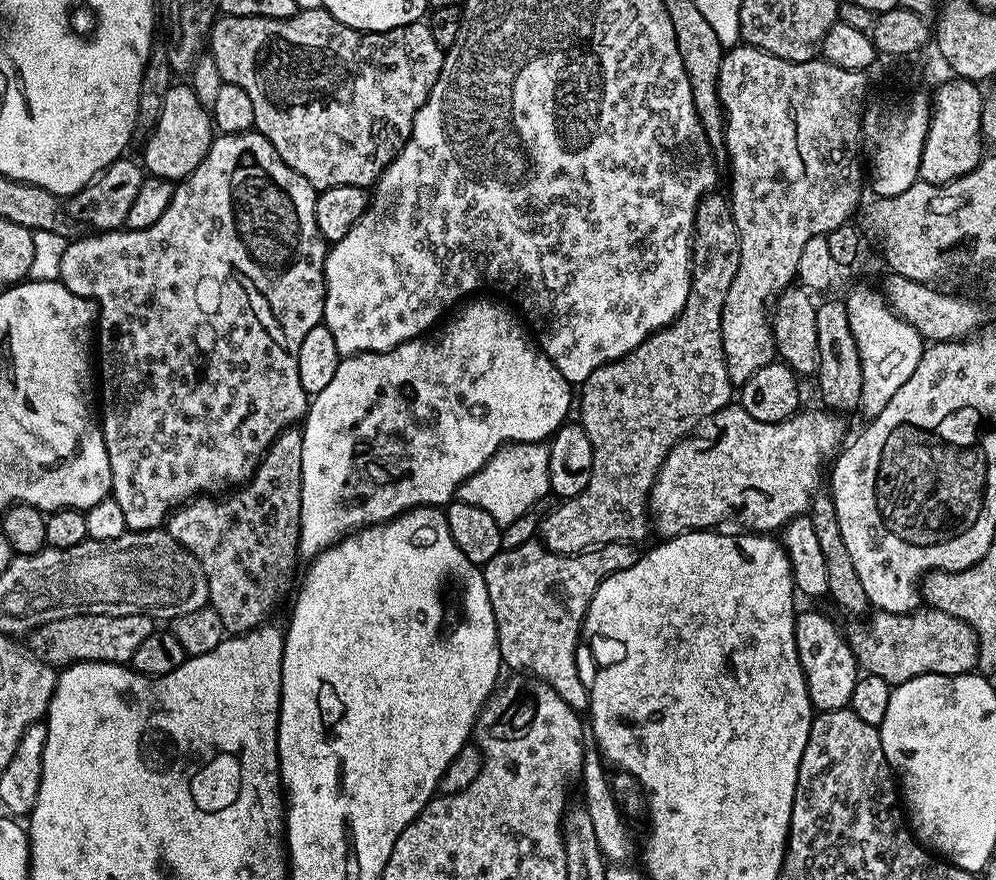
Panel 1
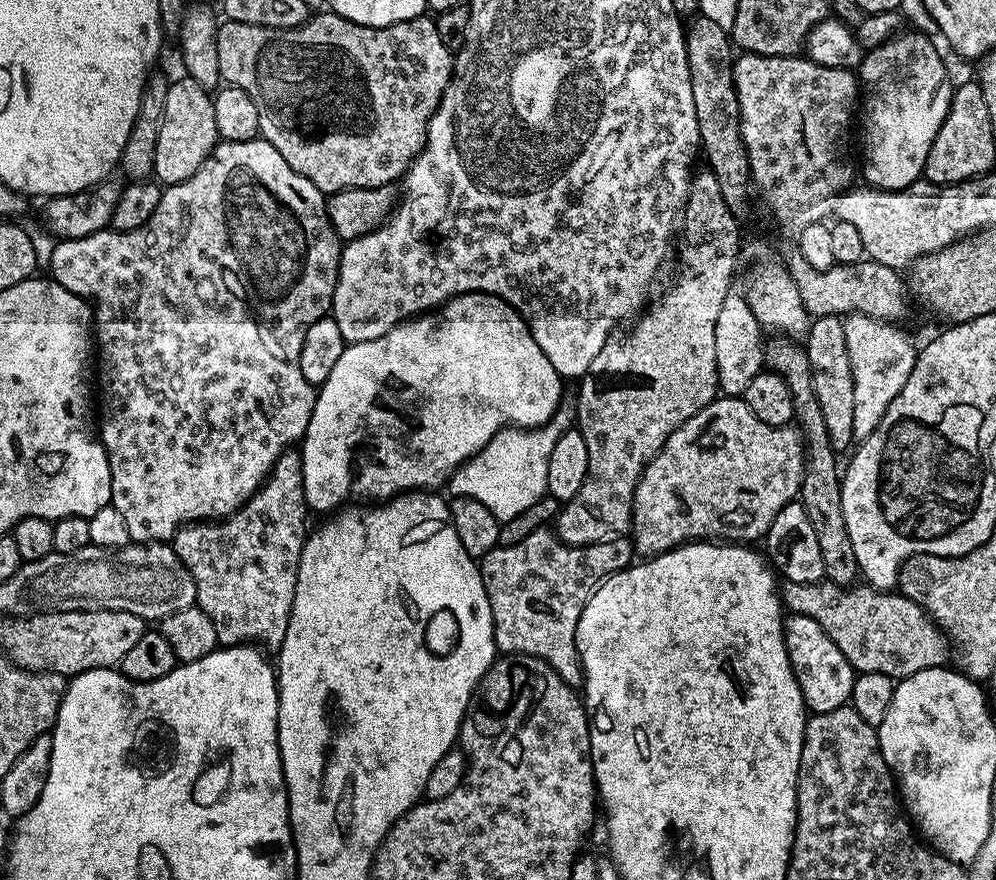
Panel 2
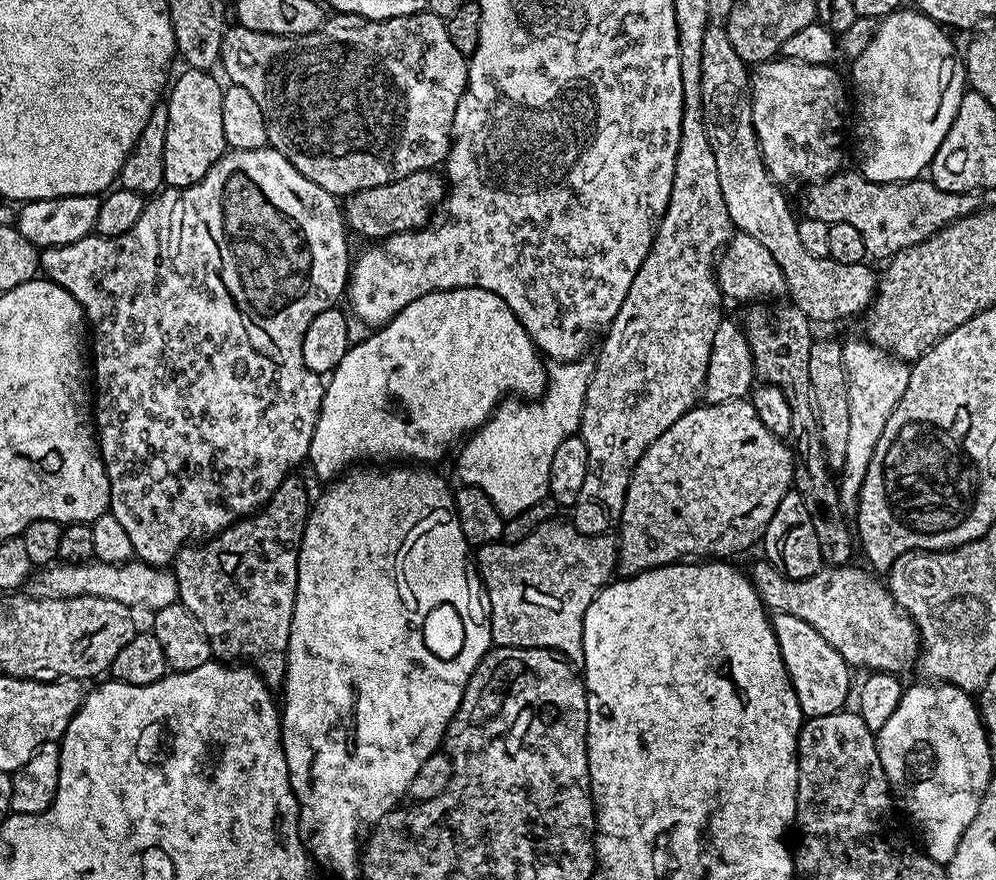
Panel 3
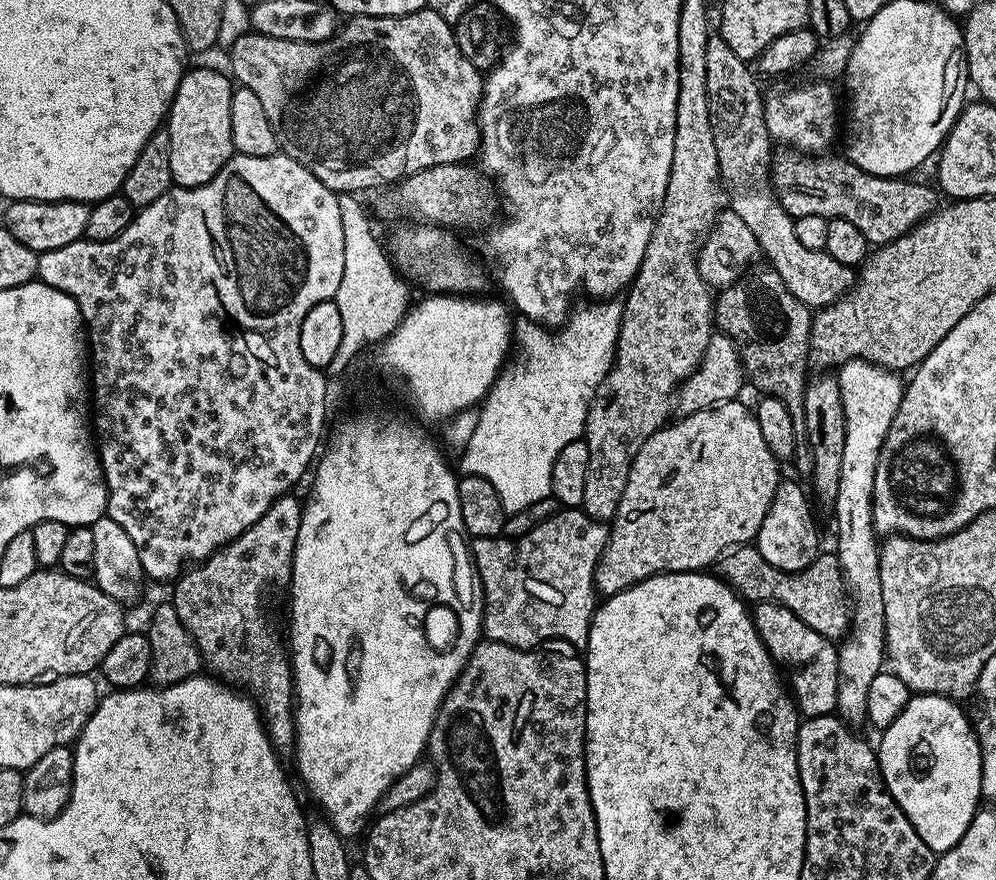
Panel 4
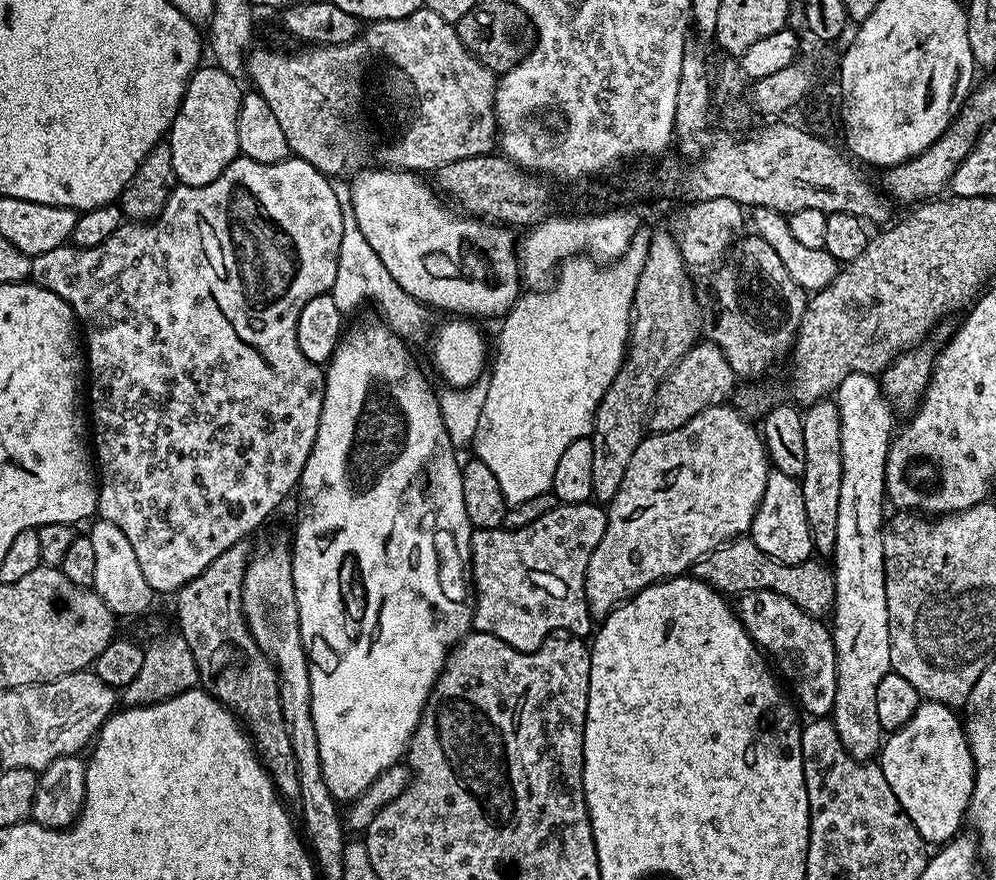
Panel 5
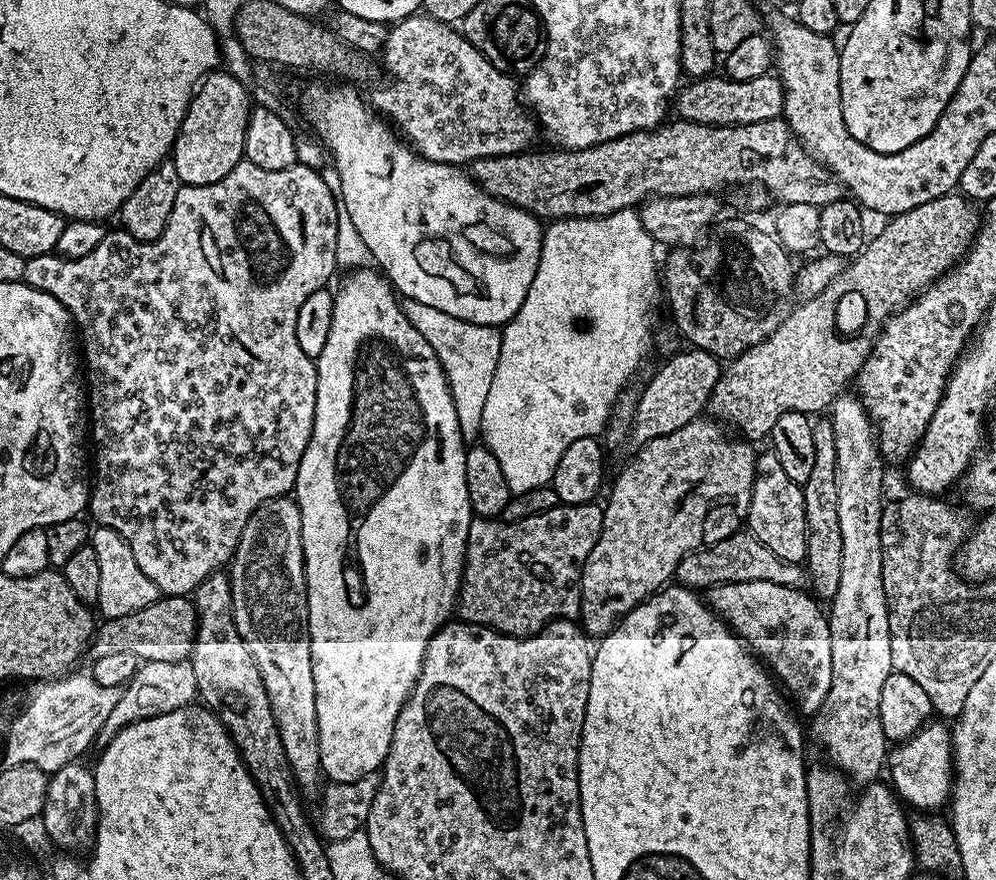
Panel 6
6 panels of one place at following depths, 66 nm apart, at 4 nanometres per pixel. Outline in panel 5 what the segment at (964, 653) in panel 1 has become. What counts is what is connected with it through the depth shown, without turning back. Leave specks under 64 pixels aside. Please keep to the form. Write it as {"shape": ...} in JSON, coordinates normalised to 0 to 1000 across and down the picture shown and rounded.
{"shape":[[[735,611],[730,616],[716,623],[700,641],[695,642],[693,650],[698,658],[735,680],[742,680],[757,670],[773,670],[777,675],[785,675],[785,680],[793,680],[797,689],[820,702],[836,694],[839,684],[839,657],[836,647],[832,642],[830,645],[826,635],[812,634],[804,641],[787,641],[761,625],[754,611]]]}

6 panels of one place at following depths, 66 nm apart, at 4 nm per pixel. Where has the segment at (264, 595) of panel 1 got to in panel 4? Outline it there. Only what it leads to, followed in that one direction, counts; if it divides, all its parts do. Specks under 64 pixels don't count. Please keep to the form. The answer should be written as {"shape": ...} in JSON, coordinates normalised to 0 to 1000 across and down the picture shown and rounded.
{"shape":[[[286,561],[277,567],[239,611],[235,611],[218,627],[202,636],[196,643],[190,644],[176,660],[171,684],[175,693],[179,693],[179,702],[183,702],[183,711],[191,716],[195,730],[201,740],[204,758],[216,772],[238,783],[244,784],[257,797],[257,803],[265,819],[265,827],[278,859],[282,865],[294,863],[297,852],[297,815],[295,813],[295,778],[293,776],[293,756],[291,741],[281,728],[279,719],[273,715],[269,706],[269,695],[265,692],[265,673],[272,668],[288,669],[293,661],[293,635],[299,616],[299,598],[305,583],[302,569],[296,568],[296,563]]]}

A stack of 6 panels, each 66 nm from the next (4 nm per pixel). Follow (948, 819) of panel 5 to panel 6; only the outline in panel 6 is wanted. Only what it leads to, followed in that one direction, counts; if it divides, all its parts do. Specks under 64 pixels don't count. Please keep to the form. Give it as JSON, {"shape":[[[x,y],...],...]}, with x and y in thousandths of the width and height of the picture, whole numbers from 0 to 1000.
{"shape":[[[929,823],[912,841],[901,844],[890,865],[891,876],[896,876],[894,891],[901,906],[909,915],[917,914],[918,917],[924,918],[920,920],[936,920],[932,918],[944,918],[947,914],[949,917],[956,902],[956,834],[953,824],[948,823]]]}

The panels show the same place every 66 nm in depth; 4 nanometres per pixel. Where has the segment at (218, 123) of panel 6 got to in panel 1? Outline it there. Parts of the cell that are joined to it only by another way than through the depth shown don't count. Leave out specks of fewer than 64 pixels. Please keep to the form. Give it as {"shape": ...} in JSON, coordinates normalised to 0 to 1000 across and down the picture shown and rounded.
{"shape":[[[174,94],[171,102],[167,102],[167,111],[163,116],[161,133],[153,144],[152,150],[148,151],[145,164],[145,182],[143,186],[146,192],[154,200],[162,200],[174,207],[180,207],[186,200],[190,200],[195,192],[207,180],[215,158],[215,142],[211,127],[204,123],[203,117],[196,111],[195,102],[188,94]]]}

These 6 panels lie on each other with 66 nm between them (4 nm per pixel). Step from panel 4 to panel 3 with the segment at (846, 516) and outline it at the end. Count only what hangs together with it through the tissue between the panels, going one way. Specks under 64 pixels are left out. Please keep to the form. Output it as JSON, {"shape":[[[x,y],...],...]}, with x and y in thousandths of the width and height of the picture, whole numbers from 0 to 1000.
{"shape":[[[848,385],[845,391],[853,448],[853,490],[849,525],[841,541],[841,553],[843,570],[851,580],[859,576],[859,570],[863,566],[863,553],[869,543],[869,534],[873,534],[873,520],[878,520],[878,507],[882,507],[882,498],[886,498],[886,489],[890,489],[890,480],[894,480],[898,461],[902,461],[906,448],[910,448],[910,434],[914,422],[909,410],[895,405],[881,391],[871,390],[870,385],[862,385]]]}

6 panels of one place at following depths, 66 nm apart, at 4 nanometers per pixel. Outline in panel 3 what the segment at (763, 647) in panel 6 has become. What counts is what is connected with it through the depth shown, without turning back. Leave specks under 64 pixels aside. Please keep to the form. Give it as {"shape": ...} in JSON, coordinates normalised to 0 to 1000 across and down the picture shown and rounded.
{"shape":[[[781,695],[774,701],[774,706],[777,725],[781,727],[791,763],[791,774],[797,780],[801,802],[807,815],[825,816],[825,811],[844,808],[850,801],[847,799],[851,795],[851,781],[855,777],[856,767],[845,743],[841,743],[841,739],[837,739],[837,734],[833,734],[833,730],[829,730],[829,725],[825,725],[817,711],[813,711],[813,707],[797,702],[797,698]]]}

